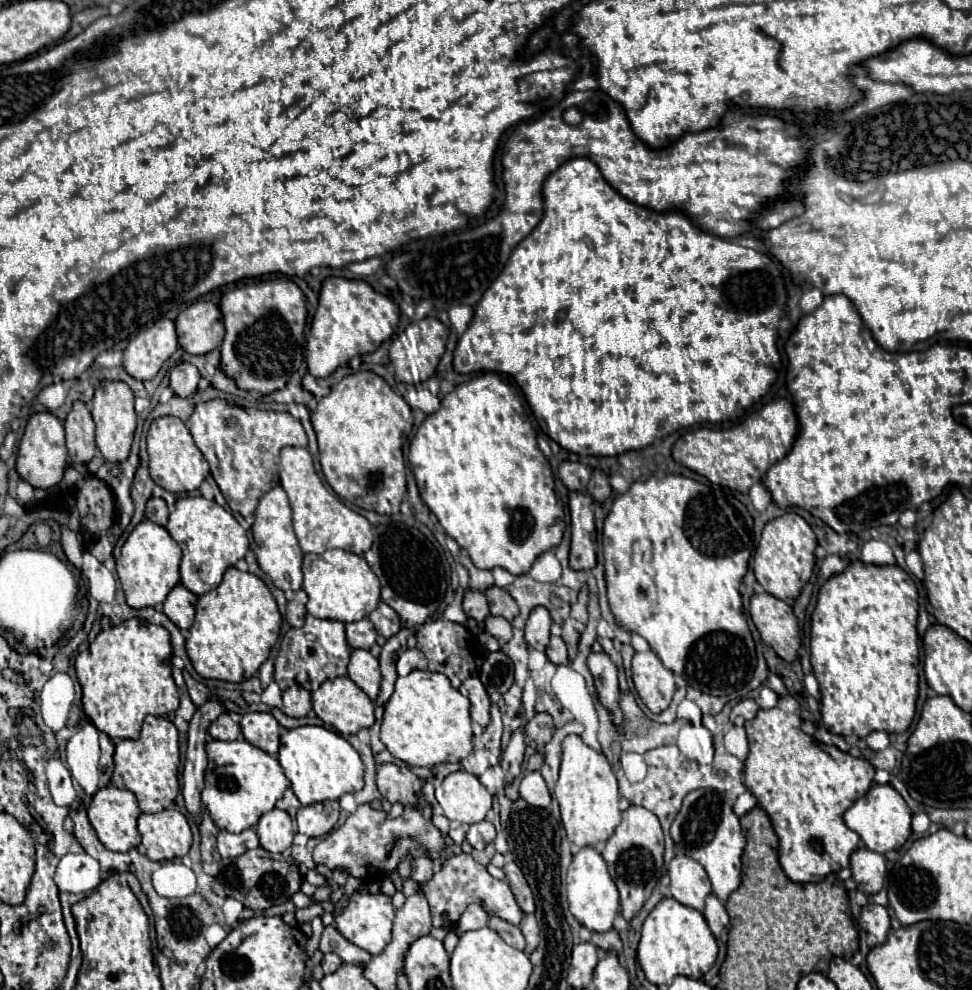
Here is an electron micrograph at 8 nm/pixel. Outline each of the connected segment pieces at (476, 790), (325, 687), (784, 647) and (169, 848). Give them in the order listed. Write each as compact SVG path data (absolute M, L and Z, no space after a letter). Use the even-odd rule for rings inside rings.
M431 771L428 775L418 775L425 784L428 785L432 781L432 789L430 793L424 797L427 803L431 806L433 814L444 815L448 817L450 821L458 821L458 823L466 823L466 825L472 825L472 823L478 823L486 817L486 813L492 809L492 795L490 791L478 781L476 775L468 773L468 771L456 771L456 773L450 773L446 779L439 780L435 776L431 776ZM428 797L432 797L428 801Z
M348 677L324 681L312 693L312 705L316 715L344 737L374 725L374 703Z
M768 593L752 595L750 615L766 645L770 645L788 663L798 659L800 627L792 607L786 601Z
M176 809L138 817L138 831L150 861L184 857L192 845L192 831L186 817Z

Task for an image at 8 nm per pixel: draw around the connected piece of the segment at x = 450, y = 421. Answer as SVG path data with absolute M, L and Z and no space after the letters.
M482 373L442 397L436 413L428 415L410 443L410 467L418 491L444 531L468 551L478 569L502 567L512 575L526 575L536 555L560 545L566 521L564 507L554 493L554 475L548 459L536 445L536 433L524 411L520 393L496 373Z

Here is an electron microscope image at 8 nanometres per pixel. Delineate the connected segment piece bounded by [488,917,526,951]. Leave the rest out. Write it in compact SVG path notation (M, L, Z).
M492 917L490 919L490 923L488 923L488 927L492 927L508 945L512 945L514 949L518 949L518 951L524 951L524 947L526 947L526 941L524 941L524 935L522 935L522 931L516 927L516 925L512 925L512 923L508 923L508 921L504 921L504 919L498 919L498 917Z

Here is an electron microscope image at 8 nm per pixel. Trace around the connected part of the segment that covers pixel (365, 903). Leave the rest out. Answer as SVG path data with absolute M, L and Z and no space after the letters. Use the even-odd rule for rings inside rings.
M352 893L348 903L340 915L334 917L336 929L354 945L366 949L370 955L378 955L384 947L392 941L392 921L394 921L394 907L388 895L384 893Z

